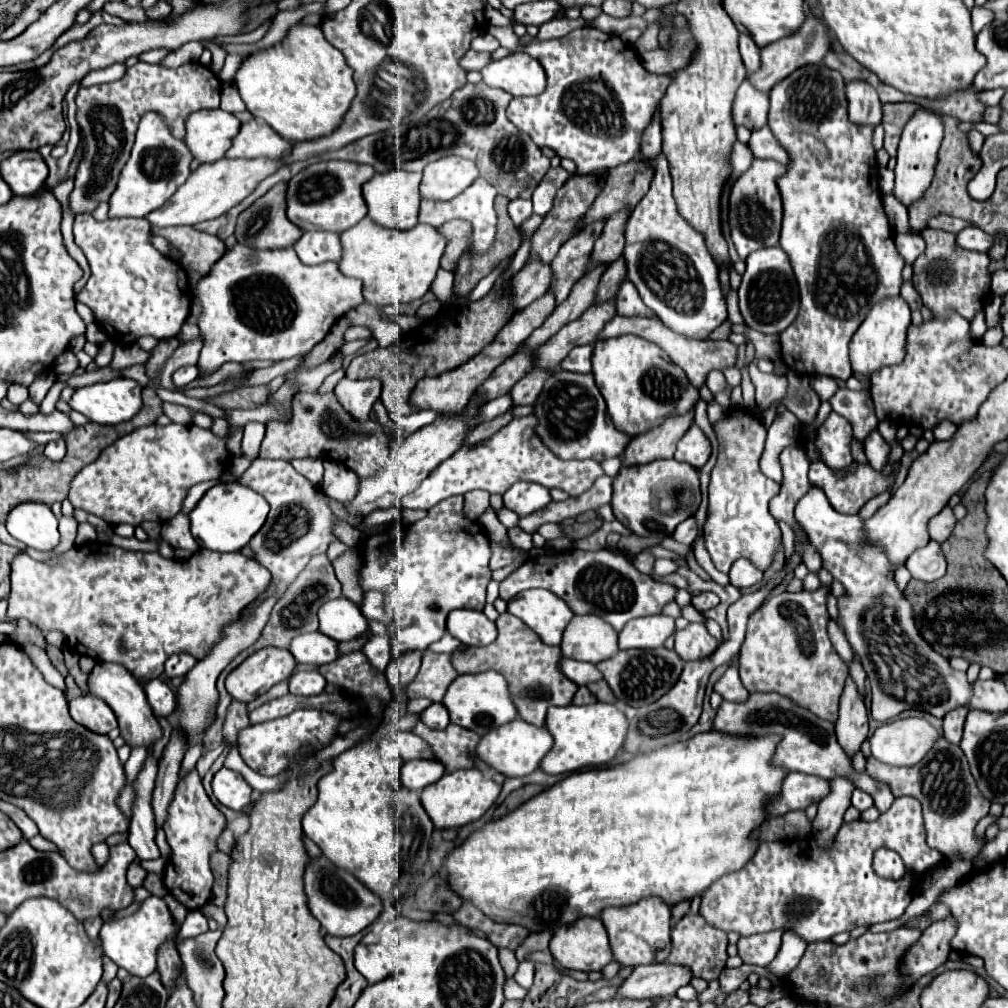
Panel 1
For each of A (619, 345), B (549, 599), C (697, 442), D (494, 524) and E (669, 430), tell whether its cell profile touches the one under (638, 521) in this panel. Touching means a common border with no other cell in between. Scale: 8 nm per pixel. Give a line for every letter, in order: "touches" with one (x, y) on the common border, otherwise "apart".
A: apart
B: apart
C: touches (686, 463)
D: apart
E: touches (648, 462)

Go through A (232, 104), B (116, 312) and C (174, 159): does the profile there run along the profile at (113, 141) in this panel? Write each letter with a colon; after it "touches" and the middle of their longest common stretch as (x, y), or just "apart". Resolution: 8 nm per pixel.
A: touches (219, 96)
B: touches (83, 213)
C: touches (165, 122)

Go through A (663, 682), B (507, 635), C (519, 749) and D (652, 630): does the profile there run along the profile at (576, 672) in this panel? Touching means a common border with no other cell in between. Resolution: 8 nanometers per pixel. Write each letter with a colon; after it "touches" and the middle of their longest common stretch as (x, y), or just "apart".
A: touches (600, 671)
B: touches (565, 675)
C: apart
D: apart

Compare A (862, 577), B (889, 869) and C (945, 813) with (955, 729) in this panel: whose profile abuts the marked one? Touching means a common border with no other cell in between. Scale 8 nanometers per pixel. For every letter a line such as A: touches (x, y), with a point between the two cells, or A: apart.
A: touches (955, 709)
B: apart
C: touches (948, 740)

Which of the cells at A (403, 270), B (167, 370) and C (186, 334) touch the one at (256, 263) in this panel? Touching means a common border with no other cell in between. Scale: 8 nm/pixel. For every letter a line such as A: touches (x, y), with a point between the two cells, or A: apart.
A: touches (361, 287)
B: touches (200, 350)
C: touches (198, 329)

